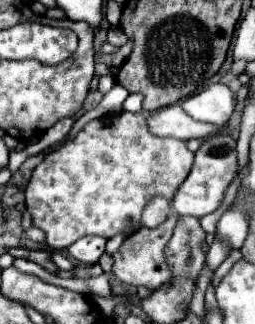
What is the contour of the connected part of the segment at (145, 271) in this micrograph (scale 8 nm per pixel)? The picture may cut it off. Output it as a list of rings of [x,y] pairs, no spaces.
[[[171,211],[167,215],[167,219],[159,227],[155,227],[155,229],[139,229],[133,235],[125,237],[123,245],[113,253],[113,261],[115,261],[113,263],[113,273],[127,285],[149,287],[151,291],[155,291],[157,287],[167,283],[171,279],[171,271],[169,271],[169,267],[165,263],[163,249],[165,249],[167,241],[171,239],[175,221],[177,221],[177,215],[175,215],[175,211]]]

